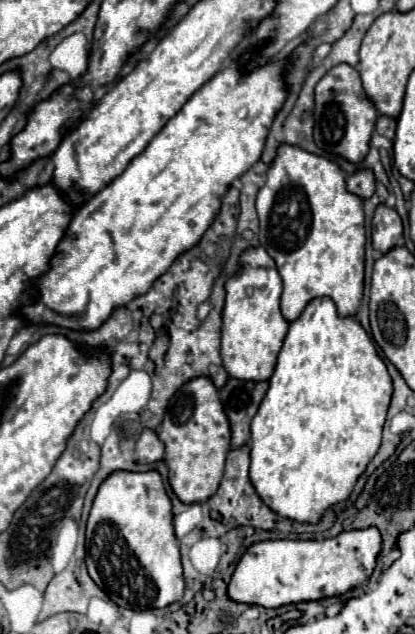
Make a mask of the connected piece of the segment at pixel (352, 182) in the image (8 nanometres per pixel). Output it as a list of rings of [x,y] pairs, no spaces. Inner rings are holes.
[[[359,169],[353,175],[347,177],[347,187],[351,193],[359,195],[361,199],[367,199],[375,191],[375,177],[371,169]]]

